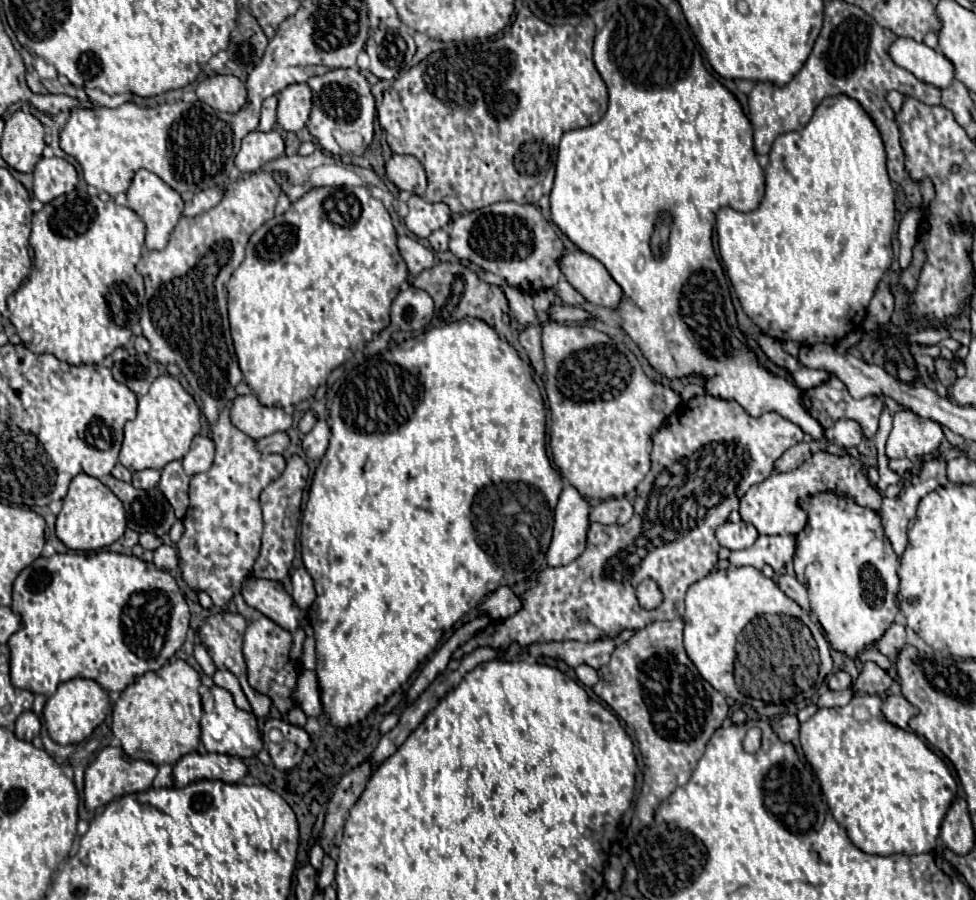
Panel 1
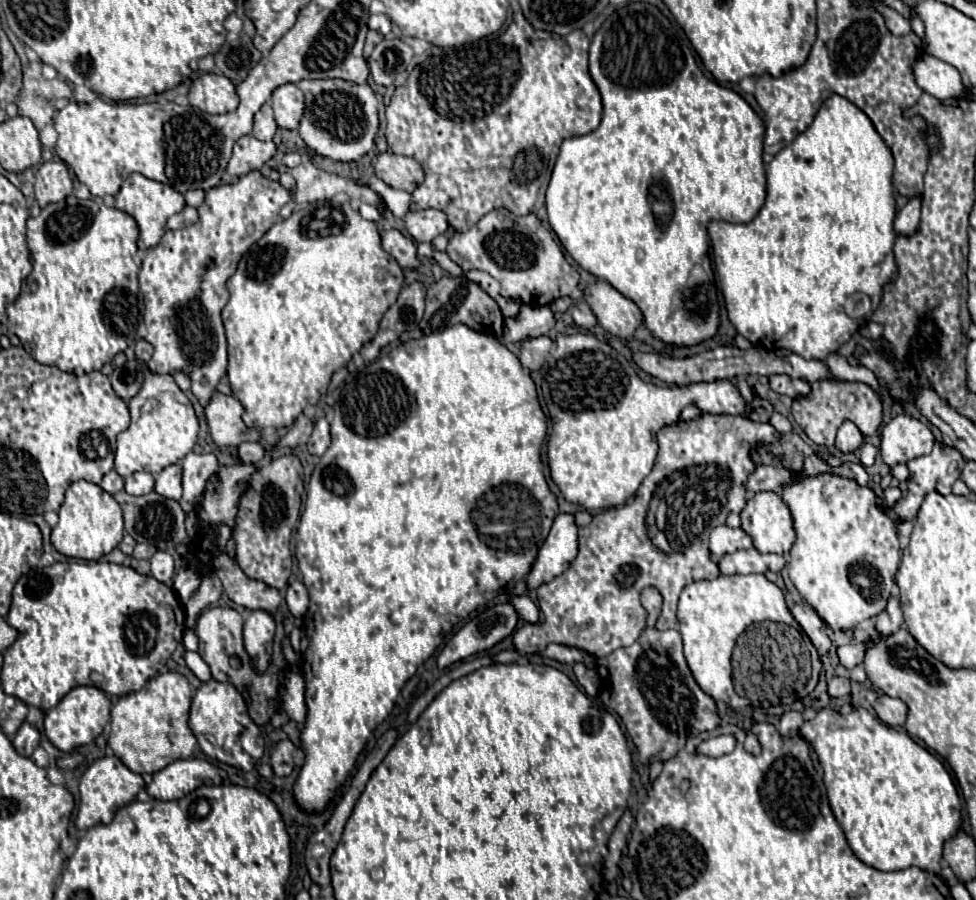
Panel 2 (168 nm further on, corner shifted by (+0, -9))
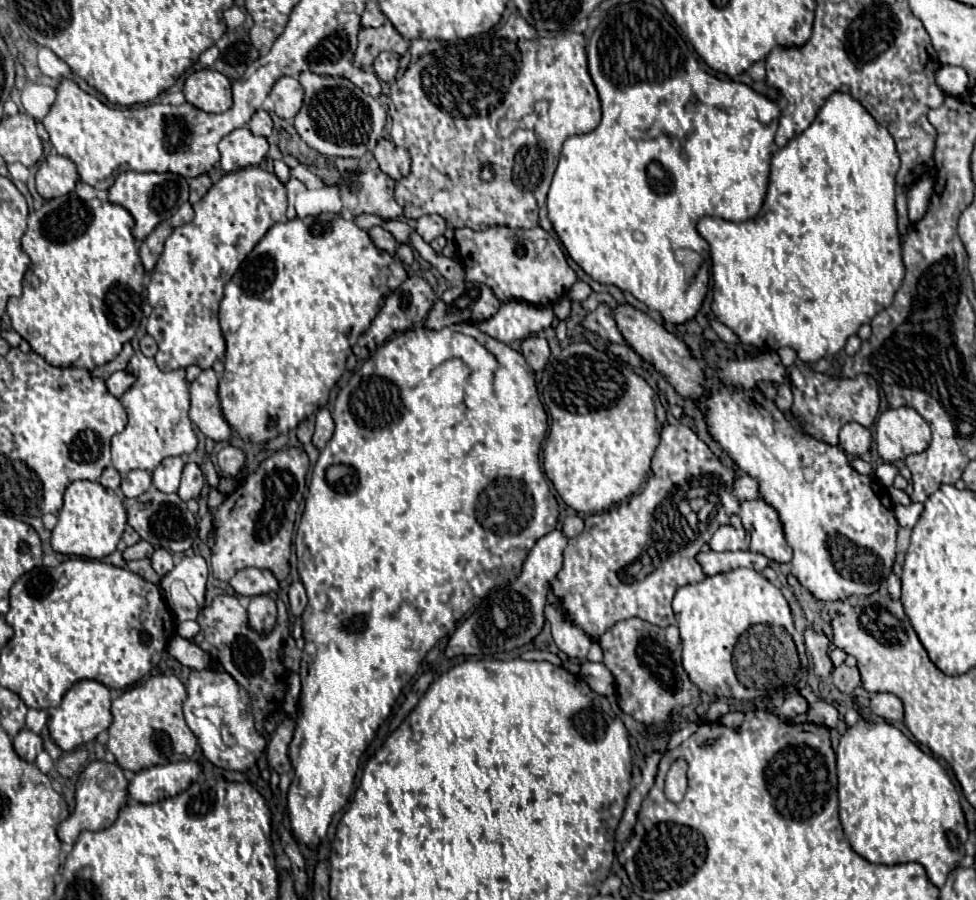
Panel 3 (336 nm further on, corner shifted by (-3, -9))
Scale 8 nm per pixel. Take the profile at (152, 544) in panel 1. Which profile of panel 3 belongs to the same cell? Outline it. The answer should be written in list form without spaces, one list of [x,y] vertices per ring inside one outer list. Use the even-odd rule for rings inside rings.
[[[139,541],[131,547],[127,547],[123,551],[123,559],[125,561],[133,561],[133,559],[145,559],[145,557],[151,557],[153,555],[153,547],[147,543],[147,541]]]

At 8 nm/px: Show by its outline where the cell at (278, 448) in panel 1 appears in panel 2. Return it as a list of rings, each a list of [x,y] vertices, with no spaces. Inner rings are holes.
[[[240,443],[238,445],[238,457],[244,463],[258,463],[266,457],[266,449],[260,443]]]

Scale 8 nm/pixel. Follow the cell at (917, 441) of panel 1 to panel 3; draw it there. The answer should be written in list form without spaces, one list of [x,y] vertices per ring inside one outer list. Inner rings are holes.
[[[911,407],[887,409],[877,419],[877,451],[883,461],[893,463],[911,453],[921,453],[929,441],[929,425]]]

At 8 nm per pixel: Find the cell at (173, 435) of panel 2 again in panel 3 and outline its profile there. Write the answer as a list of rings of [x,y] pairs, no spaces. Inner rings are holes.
[[[139,349],[131,357],[127,371],[137,371],[137,381],[123,393],[121,403],[127,411],[127,425],[111,439],[113,467],[125,477],[133,469],[153,471],[165,457],[195,451],[197,437],[189,419],[189,387],[185,369],[161,371],[155,359],[145,357]]]

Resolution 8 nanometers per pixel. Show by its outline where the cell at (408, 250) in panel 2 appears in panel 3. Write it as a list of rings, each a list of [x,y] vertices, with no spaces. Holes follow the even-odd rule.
[[[371,227],[367,233],[369,233],[371,241],[375,243],[375,247],[379,247],[379,249],[383,249],[383,251],[389,251],[389,253],[395,251],[397,241],[395,241],[393,235],[391,235],[389,231],[385,231],[383,227]]]

